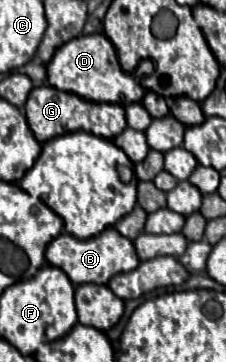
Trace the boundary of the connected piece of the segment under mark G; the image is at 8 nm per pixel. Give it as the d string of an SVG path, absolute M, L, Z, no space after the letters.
M41 85L33 89L33 93L29 93L27 105L24 105L24 114L27 115L29 127L35 133L39 143L45 143L47 139L53 139L71 131L87 131L105 139L113 139L117 137L117 133L121 133L127 127L125 109L121 105L87 101L87 99L81 99L79 95L53 89L51 85Z

